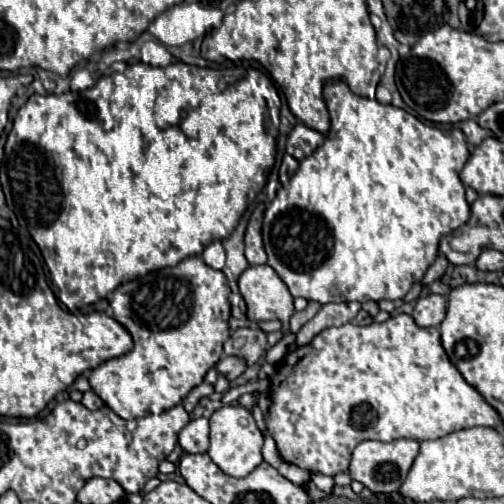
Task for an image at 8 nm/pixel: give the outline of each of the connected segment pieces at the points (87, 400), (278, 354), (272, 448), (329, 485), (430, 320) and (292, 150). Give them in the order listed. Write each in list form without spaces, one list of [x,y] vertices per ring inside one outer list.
[[[91,390],[83,394],[81,404],[83,404],[85,408],[89,408],[89,410],[97,410],[97,408],[103,408],[103,406],[105,406],[105,402],[103,402],[95,392],[91,392]]]
[[[295,334],[287,335],[274,346],[270,347],[266,352],[265,362],[269,364],[277,364],[279,360],[283,360],[283,356],[287,354],[289,344],[293,343],[295,338]]]
[[[267,436],[267,438],[265,438],[263,458],[265,458],[265,462],[267,462],[267,464],[271,464],[271,466],[275,466],[275,468],[279,468],[279,464],[281,464],[281,456],[279,456],[277,446],[275,446],[275,442],[273,442],[273,438],[271,438],[271,436]]]
[[[311,474],[311,480],[313,480],[313,484],[315,484],[319,490],[323,490],[323,492],[327,492],[327,494],[331,494],[331,492],[333,492],[335,482],[333,482],[333,478],[331,478],[331,476],[323,476],[323,474]]]
[[[441,294],[423,296],[415,302],[413,320],[423,328],[429,328],[429,326],[439,328],[439,324],[445,320],[445,308],[447,308],[445,296],[441,296]]]
[[[297,124],[287,138],[287,154],[291,154],[297,160],[303,160],[309,154],[313,154],[323,142],[325,142],[325,136],[321,132],[305,124]]]

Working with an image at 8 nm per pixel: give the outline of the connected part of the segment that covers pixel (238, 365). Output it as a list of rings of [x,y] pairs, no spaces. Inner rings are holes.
[[[225,356],[219,360],[219,364],[215,368],[219,374],[225,374],[229,380],[235,380],[237,376],[243,374],[243,370],[247,368],[247,362],[239,356]]]

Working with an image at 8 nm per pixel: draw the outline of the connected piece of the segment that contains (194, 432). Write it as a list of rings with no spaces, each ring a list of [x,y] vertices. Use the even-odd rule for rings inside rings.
[[[207,418],[191,420],[179,432],[179,444],[185,452],[207,452],[207,448],[209,448],[209,420]]]

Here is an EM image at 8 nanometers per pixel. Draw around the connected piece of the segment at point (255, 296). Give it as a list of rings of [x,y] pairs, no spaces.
[[[249,266],[239,276],[239,292],[247,304],[249,320],[281,320],[289,324],[293,316],[293,296],[287,284],[277,276],[277,272],[267,266]]]

